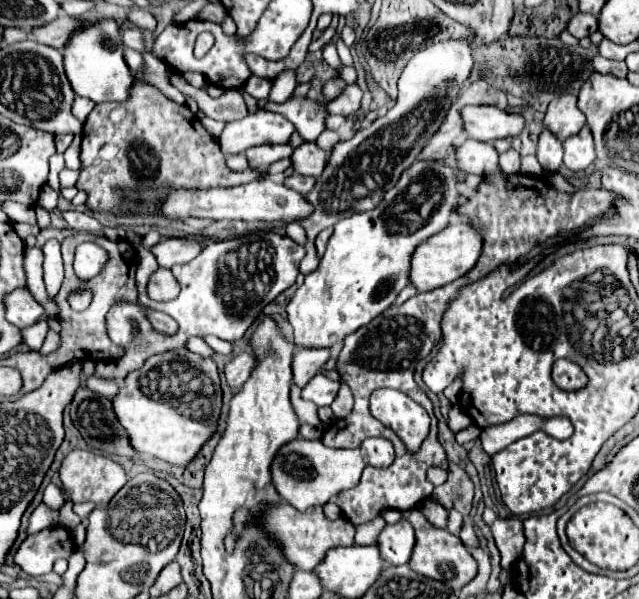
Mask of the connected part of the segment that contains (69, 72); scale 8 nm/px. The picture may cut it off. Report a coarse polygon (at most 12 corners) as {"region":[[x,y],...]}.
{"region":[[100,20],[64,50],[72,90],[96,104],[128,100],[134,74],[120,28]]}

